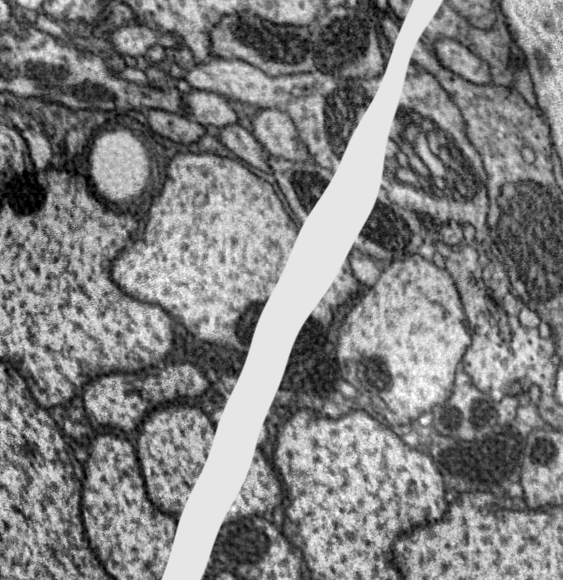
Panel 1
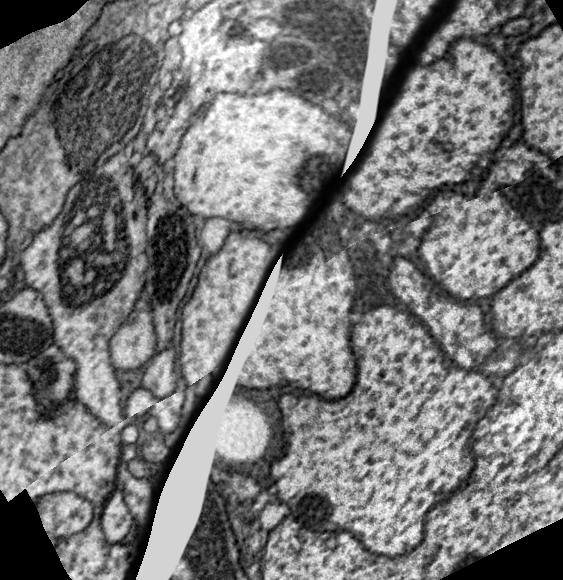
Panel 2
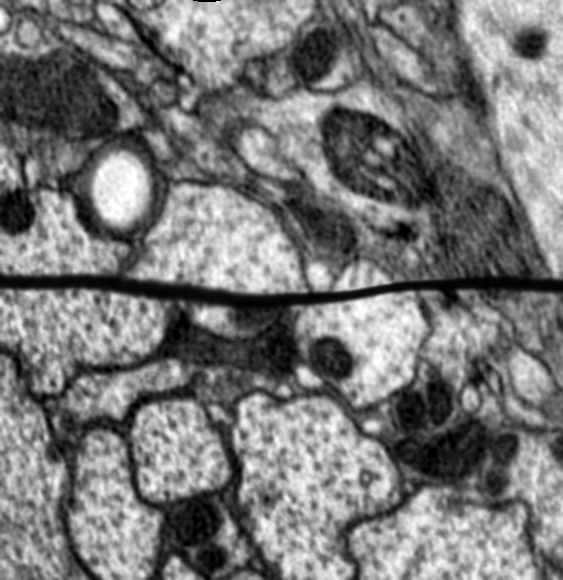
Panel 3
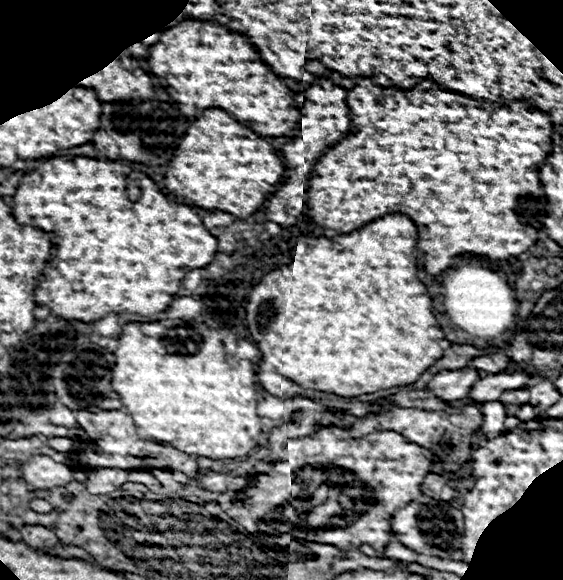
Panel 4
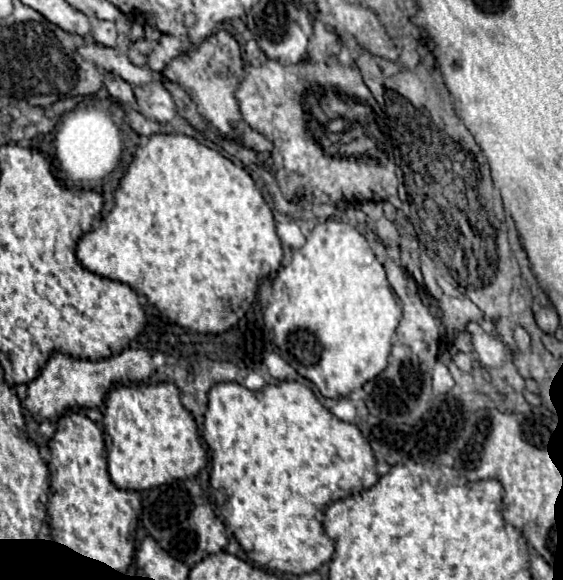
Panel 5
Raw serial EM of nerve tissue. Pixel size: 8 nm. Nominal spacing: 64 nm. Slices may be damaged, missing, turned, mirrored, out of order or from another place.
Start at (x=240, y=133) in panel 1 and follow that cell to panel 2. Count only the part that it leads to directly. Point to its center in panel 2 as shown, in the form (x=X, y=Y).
(x=159, y=379)

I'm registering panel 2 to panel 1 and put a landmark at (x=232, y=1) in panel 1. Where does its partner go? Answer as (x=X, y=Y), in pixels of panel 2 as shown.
(x=27, y=433)

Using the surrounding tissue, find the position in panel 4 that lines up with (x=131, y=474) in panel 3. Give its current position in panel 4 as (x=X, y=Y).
(x=238, y=116)

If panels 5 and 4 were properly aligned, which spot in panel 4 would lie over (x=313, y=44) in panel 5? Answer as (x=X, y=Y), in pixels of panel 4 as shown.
(x=395, y=534)

